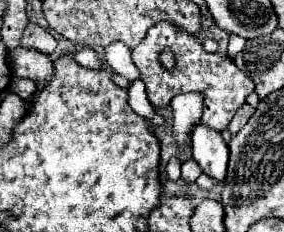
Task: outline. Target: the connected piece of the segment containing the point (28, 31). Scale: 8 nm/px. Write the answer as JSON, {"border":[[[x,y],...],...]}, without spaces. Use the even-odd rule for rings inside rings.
{"border":[[[27,23],[25,31],[23,31],[23,37],[21,37],[21,47],[37,49],[41,53],[51,55],[57,47],[57,39],[49,31],[45,31],[43,27],[39,27],[35,23]]]}

